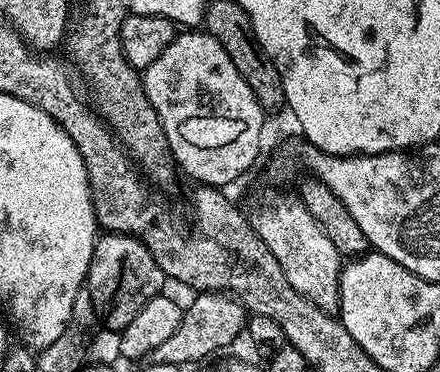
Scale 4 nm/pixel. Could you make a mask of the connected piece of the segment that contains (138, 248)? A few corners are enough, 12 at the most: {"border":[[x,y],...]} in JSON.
{"border":[[103,232],[84,287],[121,331],[167,281],[144,243]]}

